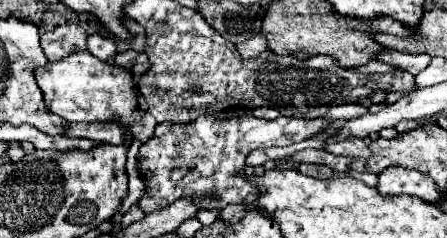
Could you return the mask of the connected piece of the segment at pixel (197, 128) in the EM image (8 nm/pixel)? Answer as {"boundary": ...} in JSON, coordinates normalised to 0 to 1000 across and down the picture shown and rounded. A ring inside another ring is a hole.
{"boundary":[[[447,483],[447,500],[430,517],[353,517],[345,567],[313,618],[313,676],[309,676],[309,727],[327,761],[327,794],[318,828],[309,836],[309,861],[322,895],[353,887],[376,870],[403,828],[425,828],[447,853],[447,878],[465,887],[497,887],[506,861],[519,853],[546,853],[559,811],[573,811],[573,777],[557,761],[546,718],[546,668],[550,651],[573,618],[640,618],[653,601],[667,601],[676,584],[689,584],[694,567],[720,550],[743,508],[729,500],[667,500],[667,492],[640,492],[626,483],[613,508],[573,500],[568,483],[541,483],[541,492],[515,492],[492,500],[483,483]],[[483,803],[483,836],[465,836],[465,819]]]}

